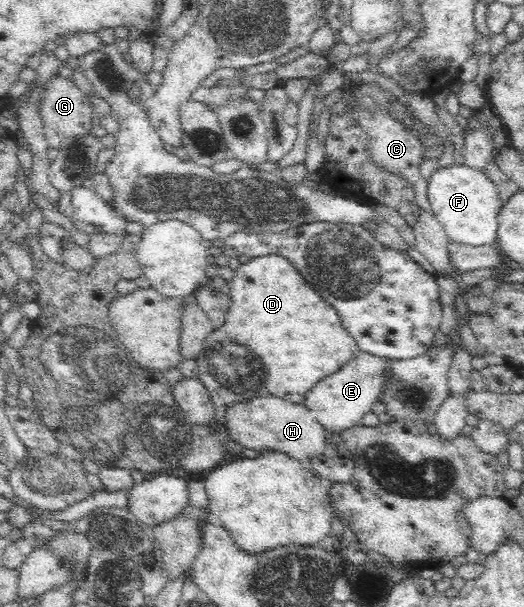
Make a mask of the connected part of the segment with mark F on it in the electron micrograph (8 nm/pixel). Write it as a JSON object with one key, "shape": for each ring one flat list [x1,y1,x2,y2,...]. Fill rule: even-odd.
{"shape":[[463,164,439,167,427,180,431,213,443,227,448,241,471,247,492,245,496,240,497,214,503,205,495,184,484,172]]}

